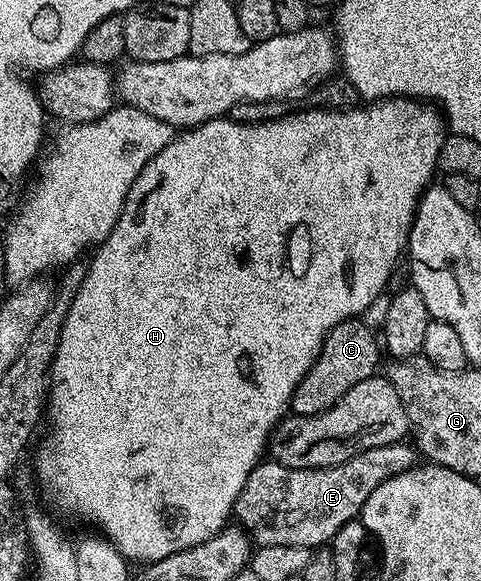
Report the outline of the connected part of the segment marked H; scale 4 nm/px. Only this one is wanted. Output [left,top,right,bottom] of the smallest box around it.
[34,97,448,565]

